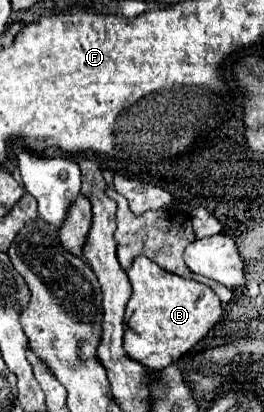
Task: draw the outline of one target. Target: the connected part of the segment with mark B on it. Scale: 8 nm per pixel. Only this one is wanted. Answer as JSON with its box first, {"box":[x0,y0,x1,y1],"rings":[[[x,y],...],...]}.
{"box":[125,256,223,370],"rings":[[[145,256],[133,262],[127,276],[133,294],[125,310],[125,352],[151,370],[161,370],[179,360],[207,336],[223,314],[221,300],[209,286],[167,272]]]}

